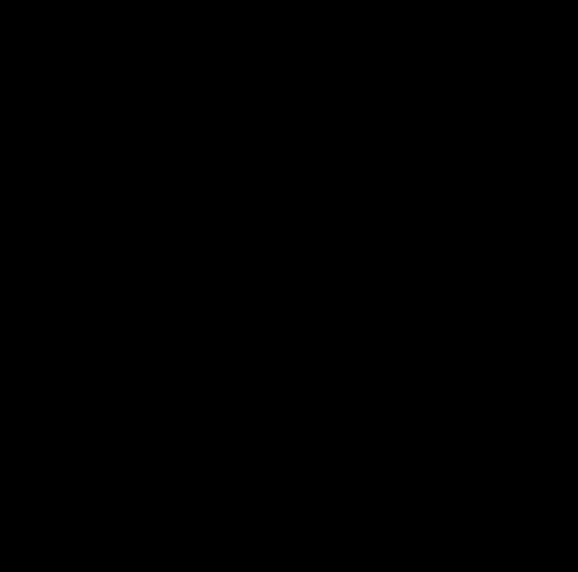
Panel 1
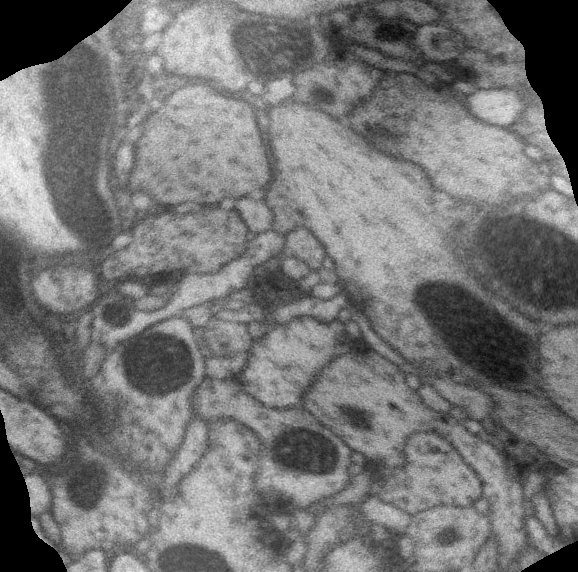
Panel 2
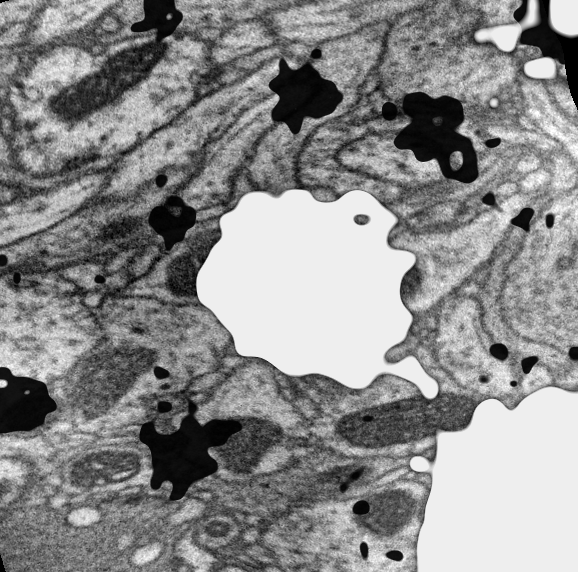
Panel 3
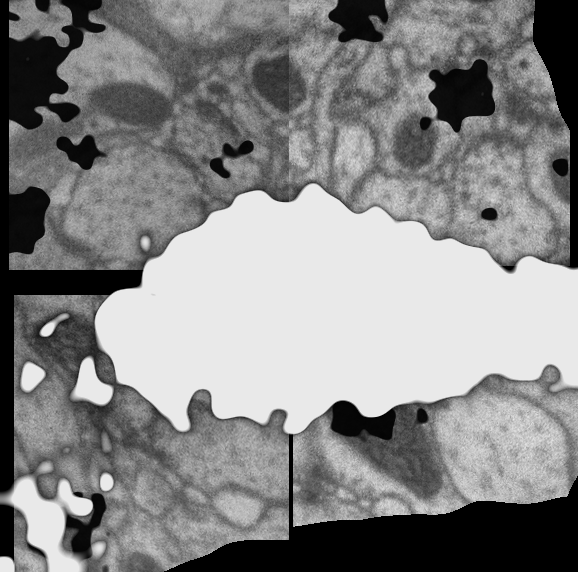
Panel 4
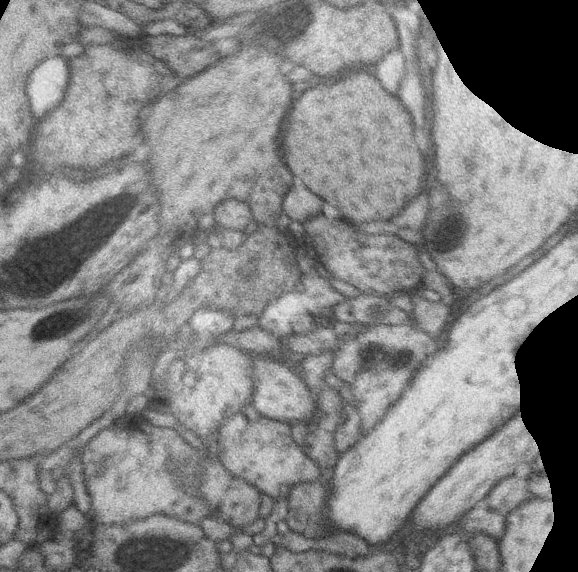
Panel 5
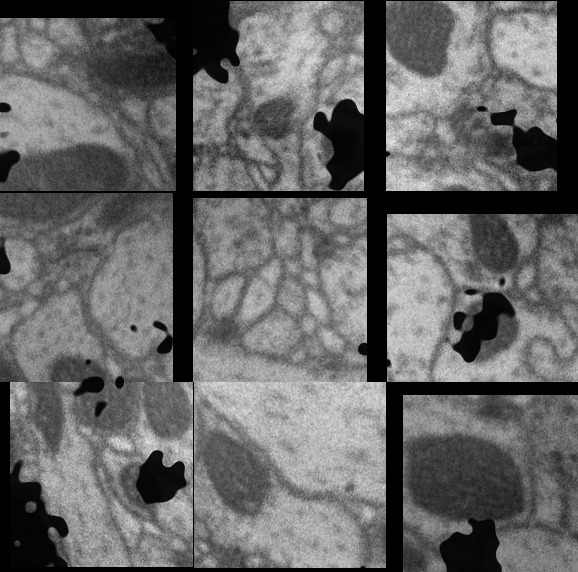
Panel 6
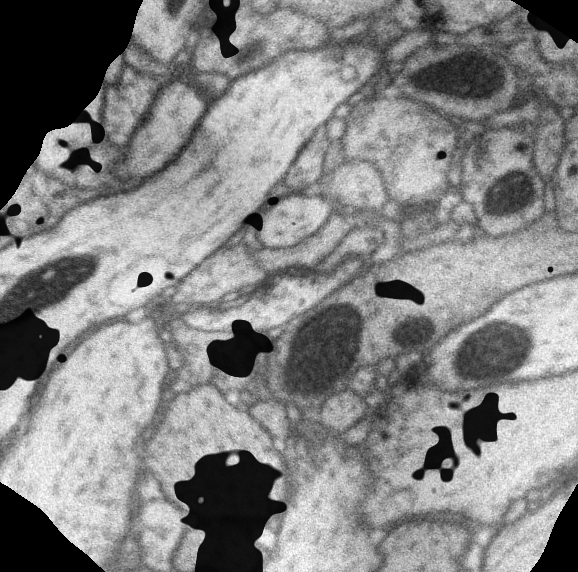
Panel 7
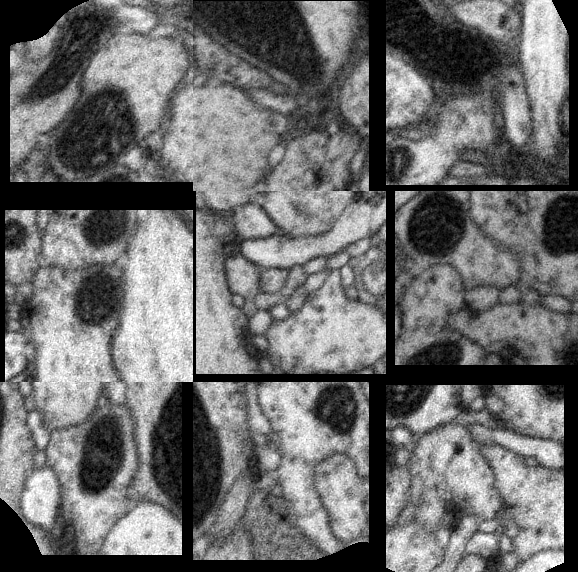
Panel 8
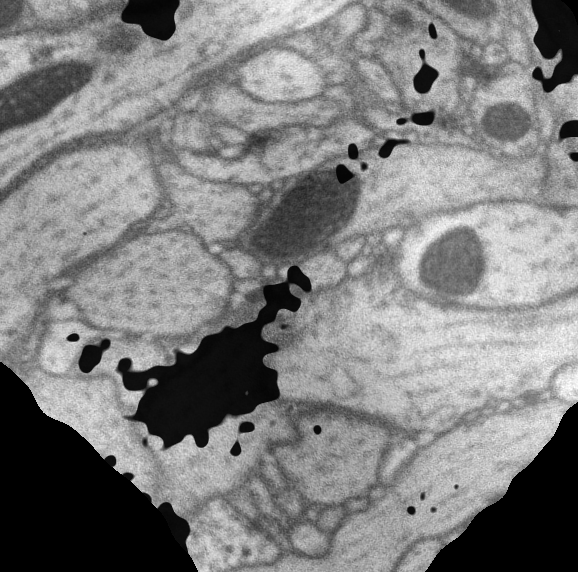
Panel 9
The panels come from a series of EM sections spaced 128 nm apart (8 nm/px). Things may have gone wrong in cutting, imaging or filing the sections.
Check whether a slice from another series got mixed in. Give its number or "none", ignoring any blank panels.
3

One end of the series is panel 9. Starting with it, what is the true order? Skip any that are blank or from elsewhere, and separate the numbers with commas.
9, 7, 5, 4, 2, 8, 6

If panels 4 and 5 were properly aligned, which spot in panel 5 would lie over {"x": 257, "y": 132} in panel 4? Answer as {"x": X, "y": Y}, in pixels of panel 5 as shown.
{"x": 361, "y": 307}

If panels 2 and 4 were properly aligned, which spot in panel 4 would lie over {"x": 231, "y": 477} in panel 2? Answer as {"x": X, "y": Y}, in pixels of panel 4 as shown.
{"x": 407, "y": 47}

